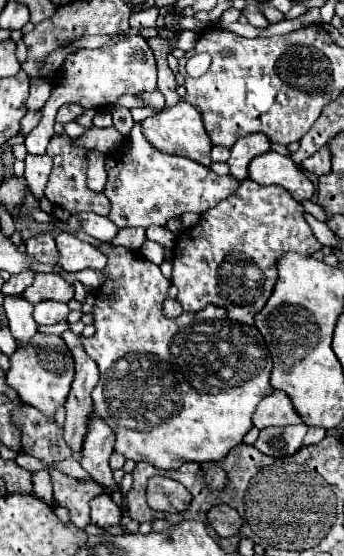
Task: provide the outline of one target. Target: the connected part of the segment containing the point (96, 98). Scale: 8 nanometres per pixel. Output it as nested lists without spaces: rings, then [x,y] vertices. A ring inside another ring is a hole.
[[[114,36],[96,50],[78,50],[70,54],[62,64],[60,84],[52,88],[52,94],[42,108],[40,124],[26,136],[28,152],[46,152],[48,140],[54,135],[54,116],[63,104],[78,104],[84,110],[102,110],[112,106],[122,94],[142,94],[156,90],[156,78],[156,58],[142,36]]]

